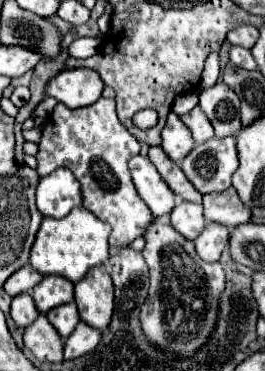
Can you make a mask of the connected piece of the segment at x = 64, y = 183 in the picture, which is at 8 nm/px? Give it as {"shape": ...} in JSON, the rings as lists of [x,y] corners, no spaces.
{"shape":[[[59,168],[39,180],[37,208],[43,212],[43,216],[63,218],[73,206],[79,204],[79,182],[69,168]]]}

